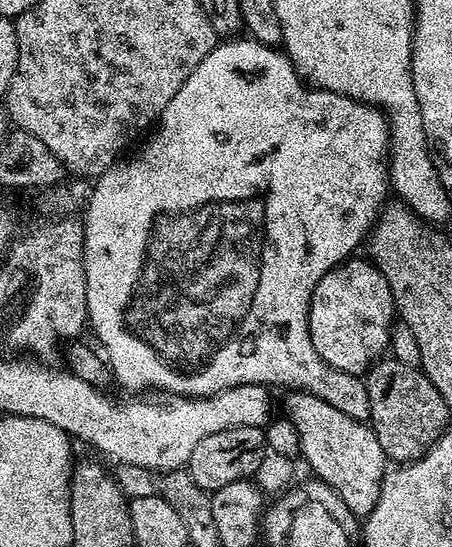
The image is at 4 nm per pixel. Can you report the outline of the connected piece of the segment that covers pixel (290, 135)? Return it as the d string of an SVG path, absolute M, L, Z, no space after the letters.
M233 37L218 42L212 53L199 61L195 73L191 73L191 77L183 81L179 93L171 97L153 133L153 140L134 159L126 163L118 161L100 175L96 180L97 187L95 183L83 211L83 262L89 310L87 321L91 331L93 327L97 334L96 342L100 350L107 356L112 378L116 382L118 379L129 393L145 393L148 387L154 387L157 390L154 392L190 399L203 399L223 389L252 383L260 383L270 389L289 387L327 401L327 405L339 409L339 413L347 417L368 420L371 397L364 378L327 365L327 361L315 353L309 332L309 306L315 285L323 281L328 271L350 258L360 243L362 246L390 194L389 120L385 118L385 112L380 107L360 103L358 99L334 91L310 89L284 50L259 43L252 37Z

